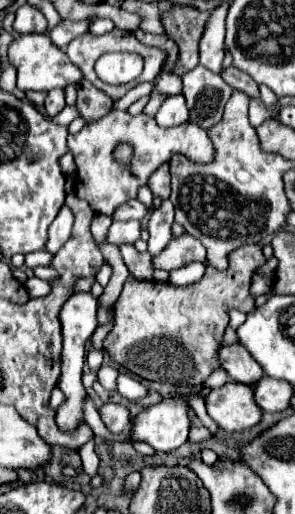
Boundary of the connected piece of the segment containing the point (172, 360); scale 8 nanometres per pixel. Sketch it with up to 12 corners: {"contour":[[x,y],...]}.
{"contour":[[240,246],[200,282],[130,276],[104,338],[142,380],[200,386],[228,308],[266,258]]}

